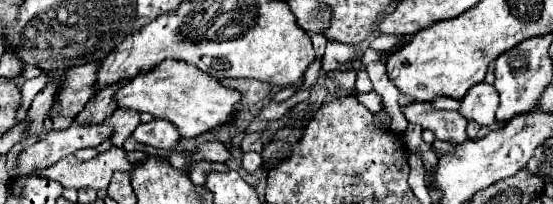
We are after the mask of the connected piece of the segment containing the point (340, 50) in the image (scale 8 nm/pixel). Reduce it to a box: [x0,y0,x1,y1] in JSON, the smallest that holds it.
[321,41,357,77]

